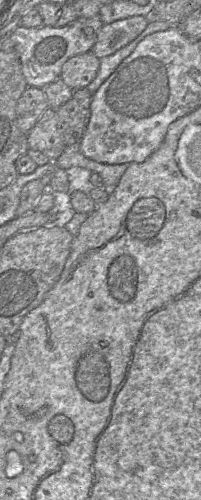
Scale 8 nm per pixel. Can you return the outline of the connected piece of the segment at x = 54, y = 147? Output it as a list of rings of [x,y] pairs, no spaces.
[[[48,107],[35,126],[27,134],[30,149],[46,155],[51,161],[56,161],[65,150],[65,144],[60,136],[56,109]]]

